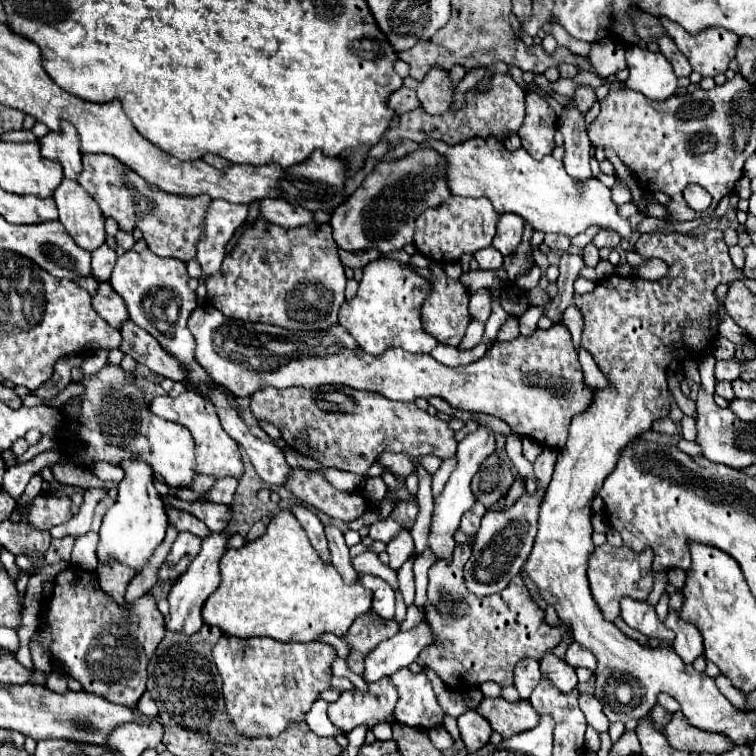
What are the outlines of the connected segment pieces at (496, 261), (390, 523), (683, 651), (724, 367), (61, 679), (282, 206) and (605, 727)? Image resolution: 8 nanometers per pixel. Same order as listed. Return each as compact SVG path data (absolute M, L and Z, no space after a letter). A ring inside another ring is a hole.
M495 247L479 249L479 253L475 253L475 259L481 269L499 269L503 265L503 255Z
M391 517L378 521L375 524L376 527L375 525L372 526L372 539L382 541L386 544L402 529L401 525L399 525L396 521L393 521Z
M669 611L665 625L675 631L675 639L673 639L673 651L685 661L685 663L693 663L697 657L703 655L703 641L701 641L701 633L697 631L695 625L683 621L679 617L679 611Z
M741 359L717 361L717 365L715 365L715 379L729 379L729 381L735 381L735 379L739 379L743 367L745 367L745 361L741 361Z
M54 670L46 680L46 686L56 693L65 693L68 691L69 676L60 670Z
M269 199L267 201L257 201L259 203L259 215L269 221L275 223L279 227L285 229L293 229L293 227L301 227L313 221L313 213L303 209L303 207L293 207L287 205L287 201L279 201L279 199Z
M581 693L581 697L579 697L579 707L581 707L581 711L585 713L587 723L589 723L599 735L609 731L609 719L605 717L605 713L603 713L603 709L601 709L601 703L599 703L591 693Z

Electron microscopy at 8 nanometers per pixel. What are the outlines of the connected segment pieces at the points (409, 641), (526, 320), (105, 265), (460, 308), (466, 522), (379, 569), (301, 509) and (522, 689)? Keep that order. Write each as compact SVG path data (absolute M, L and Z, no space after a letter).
M427 621L409 631L399 631L395 637L379 643L365 661L365 681L379 681L385 675L409 667L417 655L435 643L433 629Z
M529 306L527 311L519 318L521 335L531 335L537 329L537 322L543 316L545 306Z
M101 245L99 249L93 251L93 261L91 261L91 275L95 281L109 281L111 277L111 271L115 267L115 259L117 259L117 253L107 247L107 245Z
M431 265L429 267L433 271L433 277L431 277L431 283L433 283L433 293L431 297L425 301L423 305L423 323L425 323L425 329L429 335L433 335L437 341L445 343L445 345L459 345L465 331L467 331L467 325L469 325L469 313L467 313L467 303L469 303L469 291L455 279L449 279L445 273L443 273L443 267L441 265Z
M477 501L465 515L463 515L463 519L461 519L461 531L465 533L465 535L475 535L477 533L477 529L479 529L479 521L481 521L481 517L485 515L485 507Z
M363 553L363 555L355 557L351 563L353 563L355 571L359 571L361 575L369 573L369 575L381 577L381 579L385 579L393 587L393 591L399 591L397 573L389 565L383 565L379 559L375 559L375 553Z
M295 501L291 503L289 507L293 511L293 515L297 517L297 521L301 523L301 527L305 529L307 537L311 539L311 545L317 549L317 553L327 561L329 559L329 551L327 551L327 539L325 539L325 533L323 533L323 523L319 521L319 517L309 511L301 501Z
M525 657L523 661L519 661L519 665L515 665L515 689L519 691L519 695L523 699L529 699L531 691L535 689L535 685L541 681L541 671L539 671L539 661Z

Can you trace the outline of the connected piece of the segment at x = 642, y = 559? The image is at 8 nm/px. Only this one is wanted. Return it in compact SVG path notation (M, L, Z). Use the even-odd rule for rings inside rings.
M605 543L601 547L595 547L595 551L589 555L589 569L587 577L591 583L591 593L601 609L603 617L607 621L615 621L621 615L621 599L623 597L633 597L633 599L647 599L651 587L653 587L653 575L651 575L651 565L653 565L653 551L643 549L641 553L635 553L626 546L619 548Z

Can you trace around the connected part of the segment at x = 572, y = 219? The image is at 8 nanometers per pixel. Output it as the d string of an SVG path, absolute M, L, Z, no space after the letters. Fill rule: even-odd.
M475 137L459 145L427 141L427 145L447 159L447 183L453 195L487 197L497 213L515 213L535 231L543 233L561 233L573 239L589 227L599 227L619 233L621 239L631 239L631 223L627 217L619 215L619 205L611 199L609 187L595 177L575 181L553 155L545 155L541 161L535 161L525 149L507 151L495 137Z

